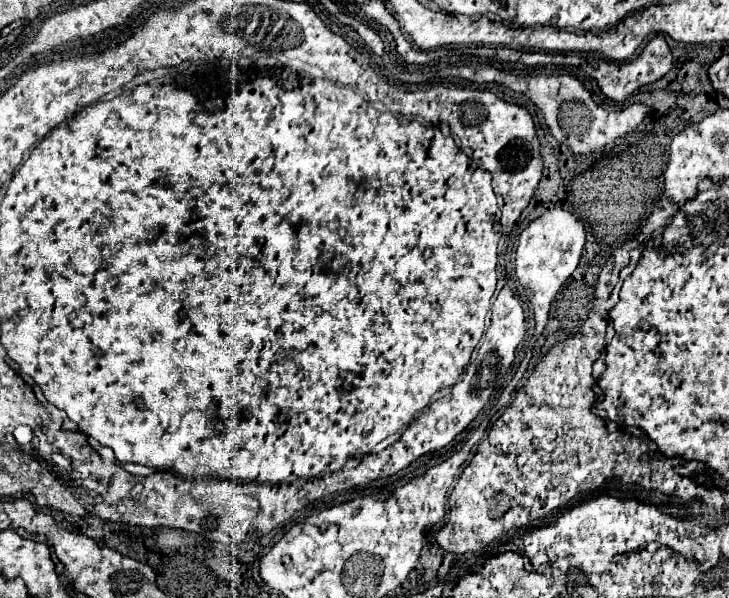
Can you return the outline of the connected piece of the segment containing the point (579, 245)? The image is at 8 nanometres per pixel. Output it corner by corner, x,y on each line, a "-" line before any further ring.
555,208
533,220
519,236
519,248
515,252
515,270
521,286
525,288
525,296
533,304
534,333
541,334
547,320
549,320
549,310
551,304
559,292
559,288
571,278
575,272
581,252
585,244
585,228
583,224
567,210

